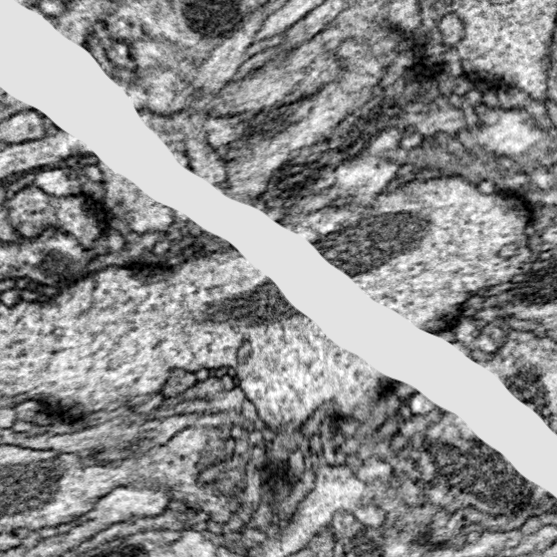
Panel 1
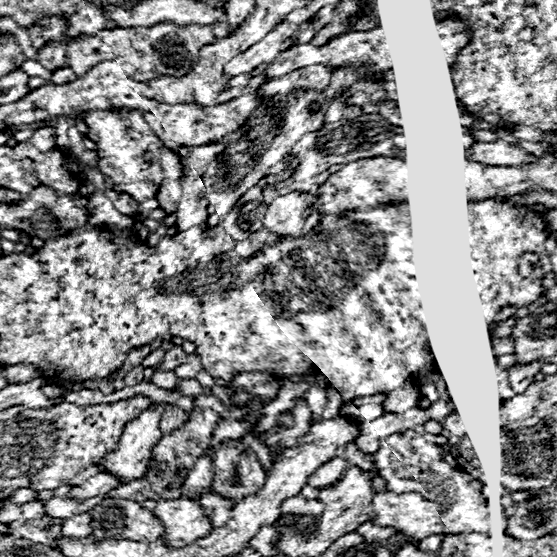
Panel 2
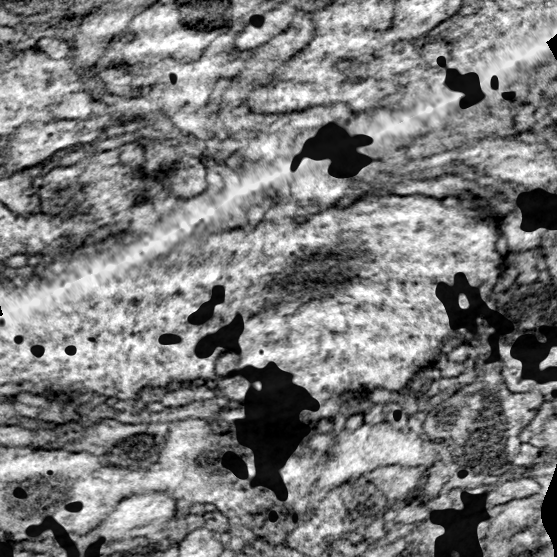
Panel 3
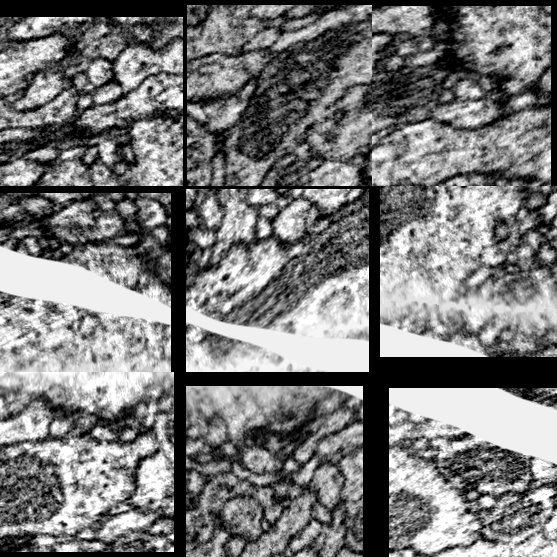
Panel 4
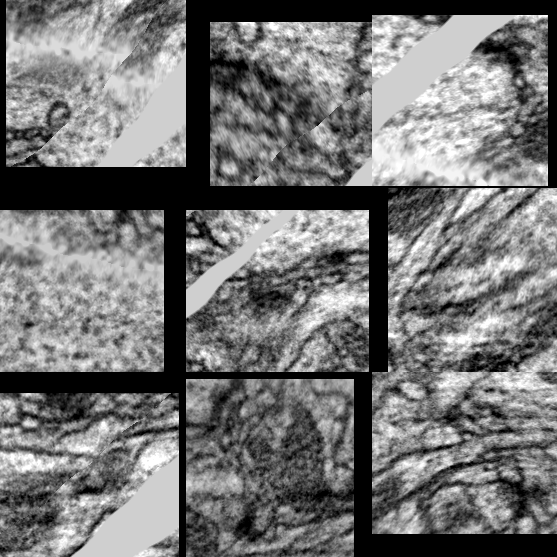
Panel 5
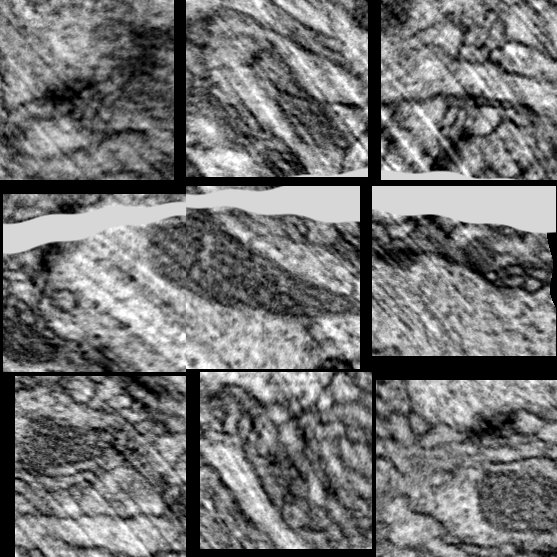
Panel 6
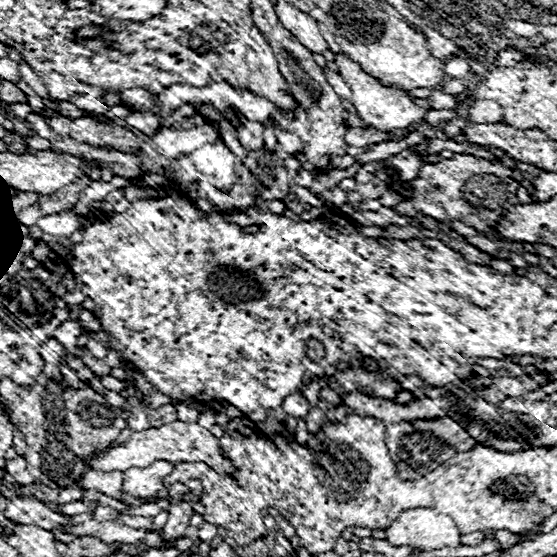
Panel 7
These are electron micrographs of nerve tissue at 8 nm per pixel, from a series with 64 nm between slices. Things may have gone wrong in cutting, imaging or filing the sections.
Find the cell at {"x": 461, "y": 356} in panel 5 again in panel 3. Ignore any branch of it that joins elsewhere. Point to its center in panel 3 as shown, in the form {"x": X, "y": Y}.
{"x": 280, "y": 137}

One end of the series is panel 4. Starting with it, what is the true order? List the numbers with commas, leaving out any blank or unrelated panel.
4, 2, 6, 1, 5, 3, 7

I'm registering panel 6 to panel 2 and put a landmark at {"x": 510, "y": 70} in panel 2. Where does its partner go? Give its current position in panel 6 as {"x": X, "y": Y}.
{"x": 52, "y": 30}

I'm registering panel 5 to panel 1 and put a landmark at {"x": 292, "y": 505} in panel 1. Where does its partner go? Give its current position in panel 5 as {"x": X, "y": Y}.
{"x": 283, "y": 323}

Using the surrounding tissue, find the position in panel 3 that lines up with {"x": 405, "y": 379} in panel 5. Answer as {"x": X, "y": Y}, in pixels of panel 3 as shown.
{"x": 46, "y": 36}

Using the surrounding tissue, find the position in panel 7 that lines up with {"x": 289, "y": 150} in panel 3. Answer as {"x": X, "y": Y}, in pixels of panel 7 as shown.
{"x": 267, "y": 142}

